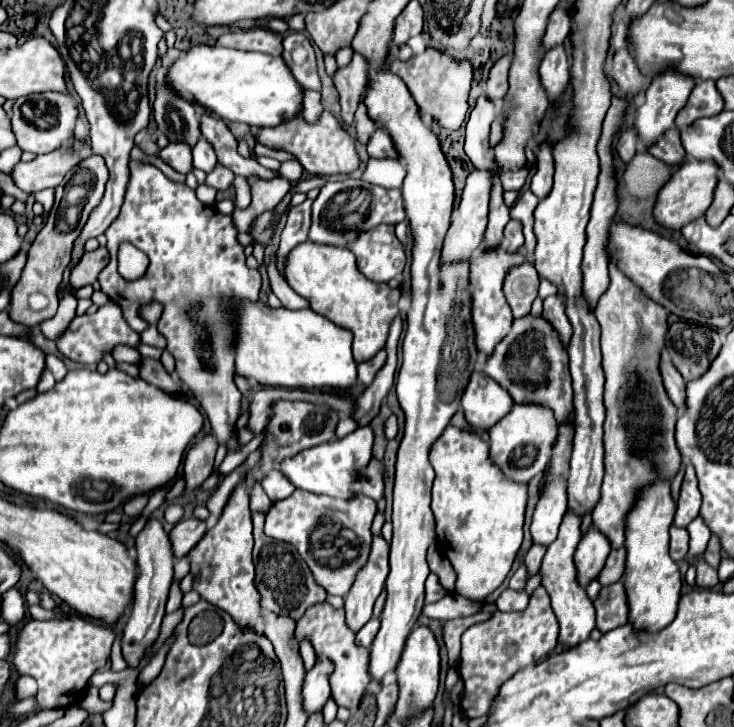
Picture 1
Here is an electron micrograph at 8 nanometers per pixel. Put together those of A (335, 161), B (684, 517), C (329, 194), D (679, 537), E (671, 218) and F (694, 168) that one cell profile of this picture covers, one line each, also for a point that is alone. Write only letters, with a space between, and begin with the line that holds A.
A
B
C
D
E F

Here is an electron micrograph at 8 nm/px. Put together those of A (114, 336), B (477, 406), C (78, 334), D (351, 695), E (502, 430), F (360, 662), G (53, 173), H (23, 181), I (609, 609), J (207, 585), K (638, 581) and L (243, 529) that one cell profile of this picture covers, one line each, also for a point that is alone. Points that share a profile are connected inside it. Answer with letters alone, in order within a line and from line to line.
A C
B
D F
E
G H
I
J L
K

